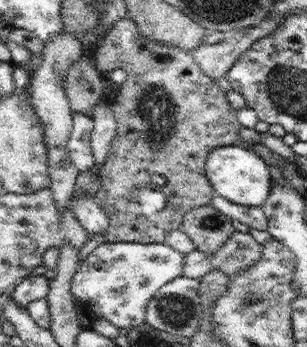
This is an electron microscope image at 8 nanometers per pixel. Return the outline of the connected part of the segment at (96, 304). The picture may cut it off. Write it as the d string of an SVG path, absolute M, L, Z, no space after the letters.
M104 241L96 247L83 260L81 266L76 269L71 280L71 295L76 302L85 303L91 307L91 311L101 319L107 319L109 323L125 329L133 329L146 324L146 311L149 301L163 285L177 276L182 275L184 268L184 254L165 243L111 243Z

